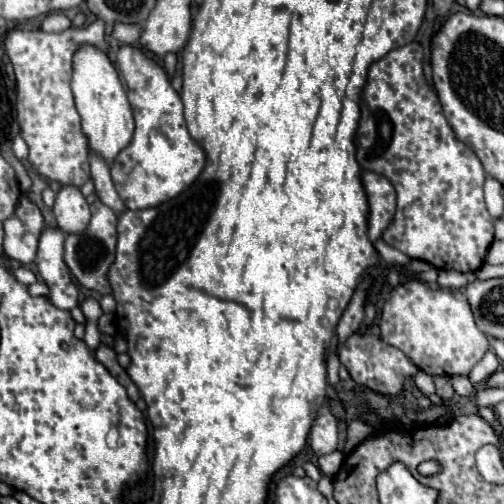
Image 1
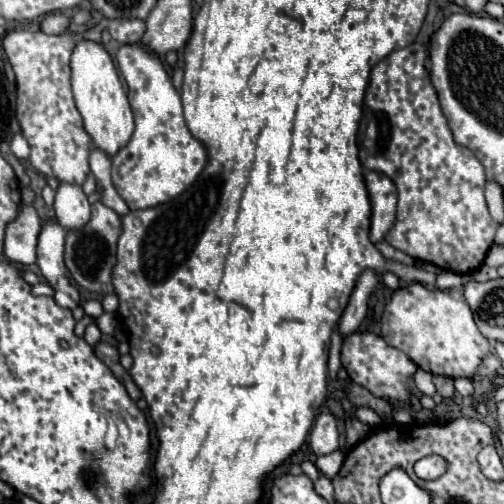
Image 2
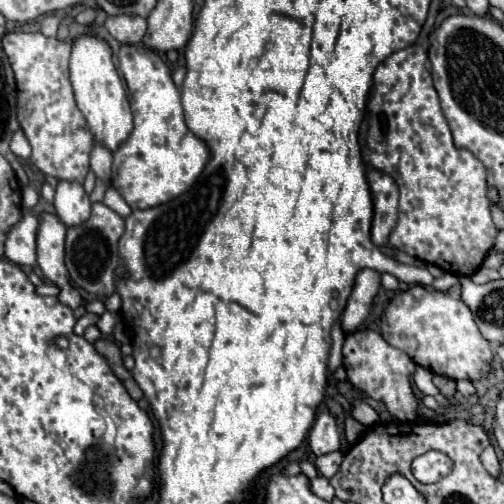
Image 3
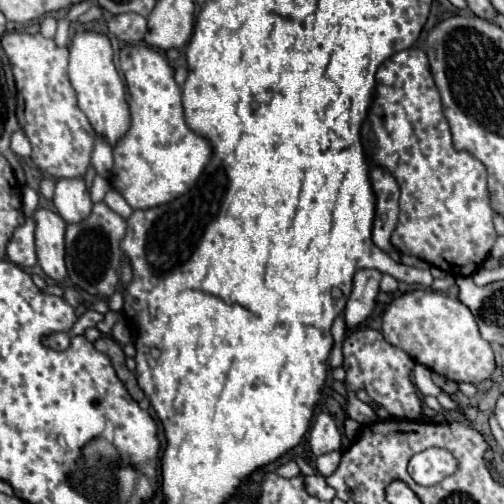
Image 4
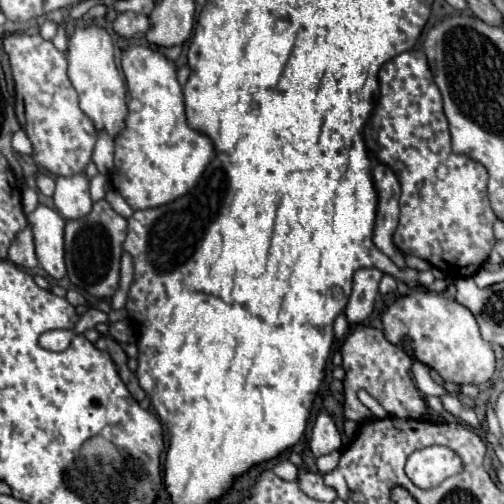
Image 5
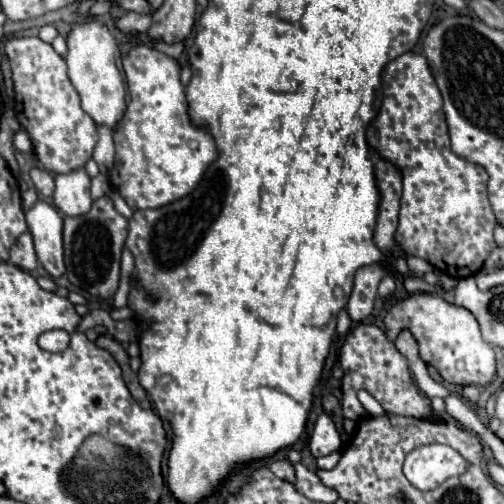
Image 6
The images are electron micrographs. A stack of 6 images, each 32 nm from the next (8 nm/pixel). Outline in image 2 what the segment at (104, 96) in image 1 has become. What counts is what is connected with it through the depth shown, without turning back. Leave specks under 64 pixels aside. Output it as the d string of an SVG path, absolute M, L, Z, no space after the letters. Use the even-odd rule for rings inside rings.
M84 40L74 48L70 68L72 68L72 92L76 108L84 120L84 130L90 134L92 146L112 158L120 148L128 144L134 132L132 110L126 92L122 88L122 82L118 78L118 72L114 68L114 62L102 44Z

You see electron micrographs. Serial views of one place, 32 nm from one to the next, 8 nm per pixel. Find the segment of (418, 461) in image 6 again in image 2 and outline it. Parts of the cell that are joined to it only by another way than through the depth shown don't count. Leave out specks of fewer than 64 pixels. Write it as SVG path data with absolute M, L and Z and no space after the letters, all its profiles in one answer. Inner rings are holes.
M428 456L428 458L422 458L420 462L416 462L414 470L416 470L418 478L434 480L434 478L438 478L438 476L444 474L446 464L444 464L444 460L440 456Z

